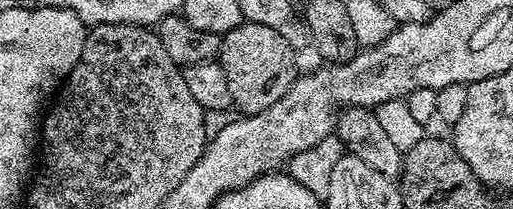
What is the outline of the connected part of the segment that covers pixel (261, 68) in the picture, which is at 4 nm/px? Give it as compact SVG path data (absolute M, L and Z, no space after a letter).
M243 20L242 24L228 31L222 37L220 64L224 67L224 75L228 75L228 91L232 91L233 108L242 115L259 113L272 103L284 99L296 78L299 76L296 50L280 35L280 31L272 31L272 27L264 27L260 23Z

